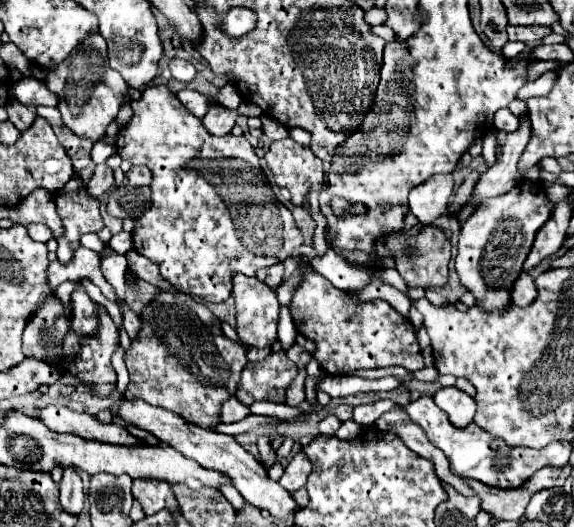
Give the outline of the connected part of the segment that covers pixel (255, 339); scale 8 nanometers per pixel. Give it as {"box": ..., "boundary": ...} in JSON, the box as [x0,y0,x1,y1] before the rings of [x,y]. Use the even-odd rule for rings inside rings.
{"box":[233,275,279,347],"boundary":[[[235,275],[233,277],[233,297],[237,307],[237,333],[241,341],[249,347],[269,347],[277,339],[277,319],[279,319],[279,301],[273,289],[261,283],[257,277]]]}

